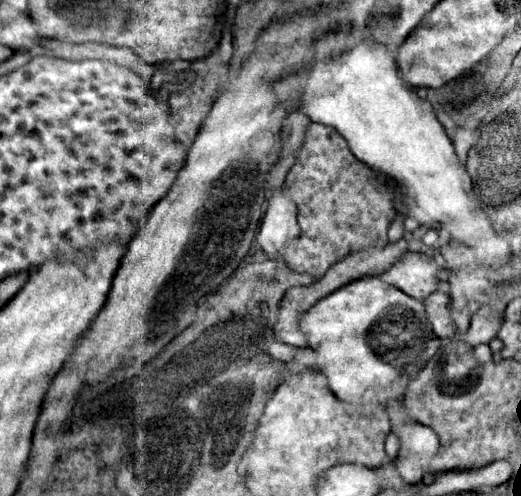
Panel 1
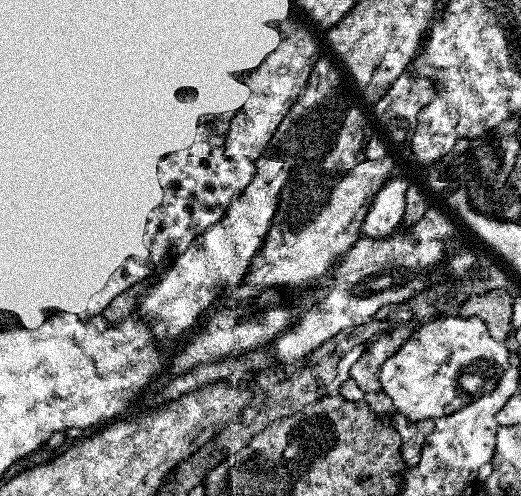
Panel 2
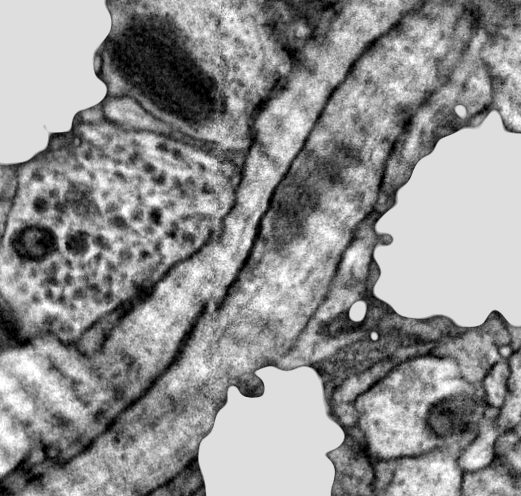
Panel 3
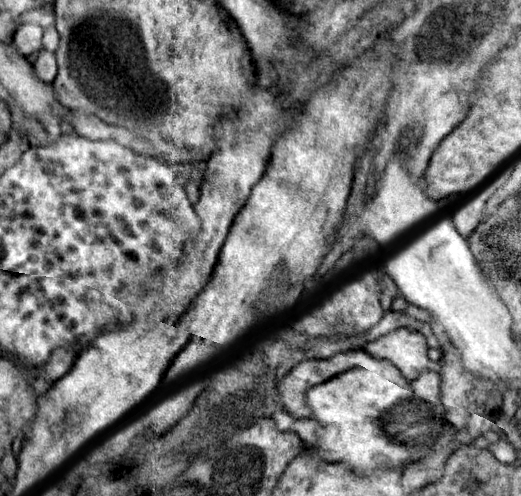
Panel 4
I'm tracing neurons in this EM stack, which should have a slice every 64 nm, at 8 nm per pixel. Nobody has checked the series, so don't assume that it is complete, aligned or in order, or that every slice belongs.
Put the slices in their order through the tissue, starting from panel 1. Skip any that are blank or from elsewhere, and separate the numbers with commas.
1, 4, 3, 2

